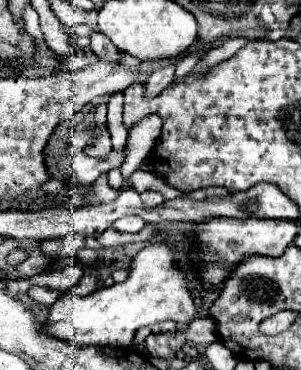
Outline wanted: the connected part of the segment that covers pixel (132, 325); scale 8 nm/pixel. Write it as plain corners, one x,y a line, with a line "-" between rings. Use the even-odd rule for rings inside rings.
150,244
138,252
130,276
122,284
96,290
88,296
62,294
50,308
42,332
62,338
74,348
110,346
128,348
140,326
173,320
181,328
196,318
196,306
188,292
188,276
174,266
174,252
166,244

